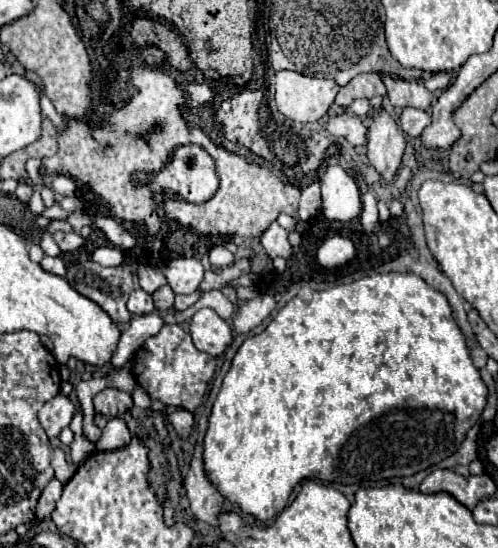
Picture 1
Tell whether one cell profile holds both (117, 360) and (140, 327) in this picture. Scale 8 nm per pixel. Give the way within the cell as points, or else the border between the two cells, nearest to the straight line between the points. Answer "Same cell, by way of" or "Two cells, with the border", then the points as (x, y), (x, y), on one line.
Same cell, by way of (132, 344)

